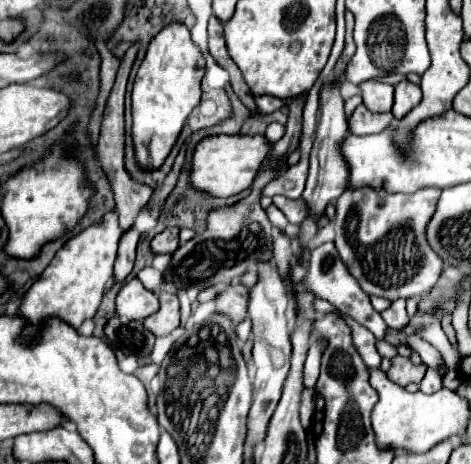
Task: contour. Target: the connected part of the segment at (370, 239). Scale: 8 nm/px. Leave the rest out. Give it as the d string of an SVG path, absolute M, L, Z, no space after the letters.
M423 188L415 194L345 190L337 200L335 248L359 286L381 298L411 298L427 294L439 280L443 262L431 252L423 228L435 212L441 190Z

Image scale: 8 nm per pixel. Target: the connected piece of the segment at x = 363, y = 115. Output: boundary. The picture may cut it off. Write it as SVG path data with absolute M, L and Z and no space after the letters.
M363 104L355 108L355 112L349 116L349 132L355 136L367 136L367 134L377 134L383 128L387 128L393 122L391 112L387 114L373 114L369 112Z

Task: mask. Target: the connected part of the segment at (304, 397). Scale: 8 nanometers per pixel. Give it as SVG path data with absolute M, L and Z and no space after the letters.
M305 388L305 390L301 392L299 412L301 412L301 424L303 424L307 430L311 428L313 410L315 410L315 390L313 390L313 388Z

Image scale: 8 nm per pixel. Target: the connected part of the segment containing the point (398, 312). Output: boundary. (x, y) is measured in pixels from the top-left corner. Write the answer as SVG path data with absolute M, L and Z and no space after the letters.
M391 302L391 306L387 310L381 312L385 324L389 328L399 330L405 322L407 322L407 312L405 312L405 302Z

